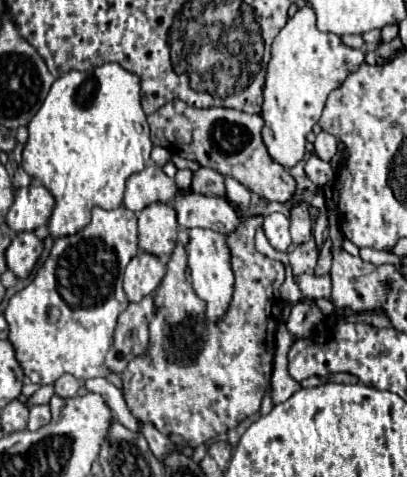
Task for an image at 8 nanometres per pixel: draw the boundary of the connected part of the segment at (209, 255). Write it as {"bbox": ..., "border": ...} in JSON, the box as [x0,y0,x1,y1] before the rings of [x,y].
{"bbox":[184,229,234,321],"border":[[[188,229],[188,241],[186,241],[184,249],[188,255],[188,267],[190,267],[194,291],[198,293],[200,299],[204,299],[208,303],[208,319],[218,321],[224,315],[224,311],[228,309],[228,303],[230,303],[232,291],[234,291],[234,273],[230,267],[230,251],[226,245],[226,235],[220,235],[220,233],[208,229]]]}

